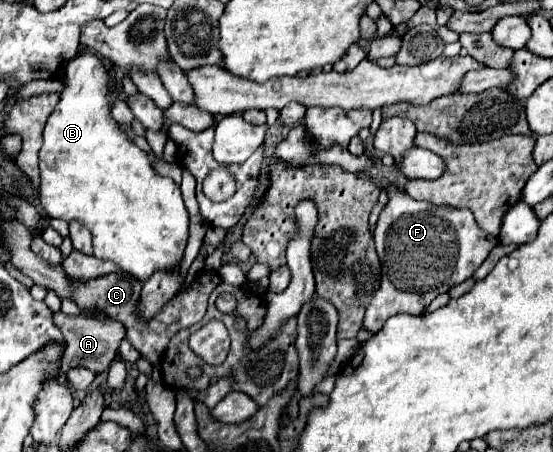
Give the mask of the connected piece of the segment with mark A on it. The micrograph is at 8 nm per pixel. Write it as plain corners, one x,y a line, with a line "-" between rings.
63,312
55,314
55,324
59,324
59,328
63,328
63,336
67,340
67,348
61,360
61,374
59,383
62,386
69,387
66,379
66,373
70,368
78,366
93,370
95,374
101,374
105,370
109,370
111,362
117,356
117,348
121,344
121,340
125,338
125,326
117,320
97,320
97,318
87,318
87,316
67,316

